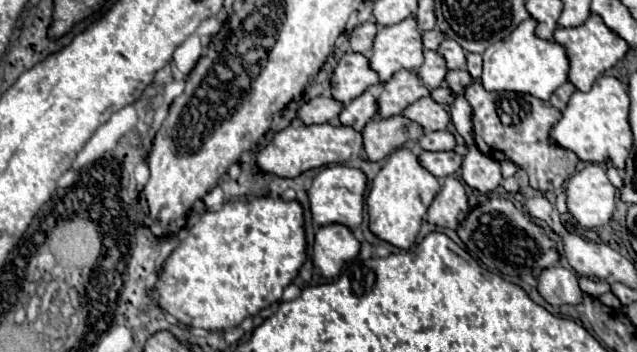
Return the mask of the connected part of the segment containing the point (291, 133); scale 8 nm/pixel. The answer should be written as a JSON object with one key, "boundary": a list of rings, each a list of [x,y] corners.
{"boundary":[[[301,122],[289,124],[285,130],[277,132],[273,140],[257,154],[257,170],[265,174],[275,174],[279,178],[297,178],[299,174],[321,168],[327,164],[341,164],[349,160],[353,154],[363,152],[363,140],[361,134],[347,126],[331,126],[331,124],[319,124],[319,126],[305,126]]]}

